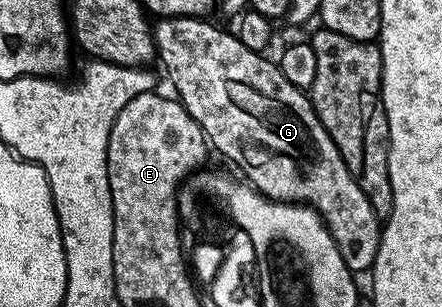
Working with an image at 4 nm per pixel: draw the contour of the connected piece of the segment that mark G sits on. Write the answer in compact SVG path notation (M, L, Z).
M157 18L152 23L151 29L153 31L153 41L157 43L156 57L159 62L161 58L162 64L165 65L165 74L169 77L170 84L173 85L174 91L172 90L172 93L177 101L187 108L187 112L193 117L195 124L199 124L199 128L204 132L210 147L216 153L218 150L227 161L234 162L245 173L242 174L244 181L248 182L254 190L258 190L265 197L271 198L275 202L295 202L311 207L325 221L329 235L335 240L335 248L339 248L339 256L343 256L343 264L347 264L347 268L354 272L360 272L360 270L372 271L375 252L379 252L382 219L378 218L375 208L371 208L367 196L363 196L363 188L359 188L359 184L355 184L343 156L339 156L339 148L335 148L335 140L331 140L327 128L323 128L308 93L295 88L295 84L291 84L291 80L287 80L287 76L283 76L280 65L274 59L272 62L271 59L265 58L269 56L266 56L262 51L246 48L237 39L236 33L229 31L228 34L227 31L212 26L209 20L205 18Z

